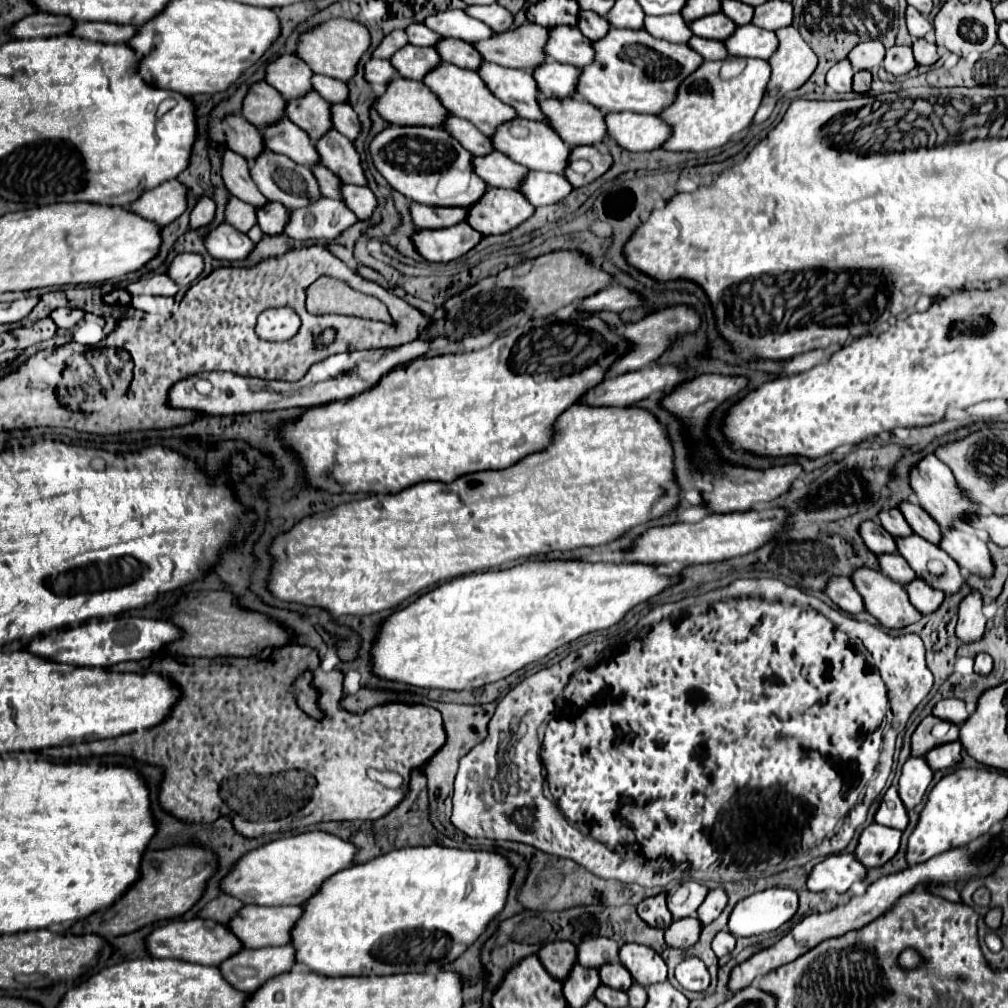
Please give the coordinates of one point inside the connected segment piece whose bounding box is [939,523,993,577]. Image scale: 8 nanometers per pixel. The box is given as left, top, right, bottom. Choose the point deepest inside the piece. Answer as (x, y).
(973, 556)

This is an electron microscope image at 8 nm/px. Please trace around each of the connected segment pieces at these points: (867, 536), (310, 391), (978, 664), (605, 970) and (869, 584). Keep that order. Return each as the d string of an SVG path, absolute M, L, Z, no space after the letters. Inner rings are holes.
M863 521L859 525L859 535L873 553L895 553L897 551L893 537L885 529L881 529L877 521Z
M415 339L411 343L405 343L401 347L393 349L369 349L369 351L357 351L357 353L341 353L327 357L313 365L309 373L301 381L279 381L279 379L259 379L259 377L243 377L237 373L221 373L221 371L205 371L191 375L187 379L177 381L169 393L167 401L169 407L173 409L191 409L203 415L213 415L213 417L229 417L229 415L247 415L255 411L279 411L279 409L291 409L291 407L315 407L315 405L325 405L331 401L341 401L341 399L351 399L367 389L371 385L377 385L377 381L397 367L399 363L409 363L421 355L425 355L429 349L427 341ZM199 379L209 379L213 389L207 395L201 395L195 389L195 383Z
M979 653L979 655L975 657L975 673L979 673L979 675L987 675L987 673L991 673L991 669L993 669L993 661L991 661L991 657L985 655L985 653Z
M605 963L605 965L601 965L599 977L601 977L601 983L605 983L605 985L609 985L613 989L621 989L621 991L627 991L629 985L633 985L631 973L621 963Z
M859 567L853 571L851 581L863 599L865 609L887 629L901 629L921 619L905 597L903 585L885 577L877 569Z

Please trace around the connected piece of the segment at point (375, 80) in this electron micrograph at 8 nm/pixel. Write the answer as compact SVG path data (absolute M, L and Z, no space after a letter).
M371 57L365 63L365 79L377 95L381 95L385 91L385 85L395 77L395 73L397 71L393 69L393 65L385 59L373 59Z

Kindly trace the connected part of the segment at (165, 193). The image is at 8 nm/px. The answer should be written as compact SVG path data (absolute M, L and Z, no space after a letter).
M177 179L165 181L163 185L141 193L141 197L129 205L129 211L153 221L155 225L167 225L175 221L185 209L185 187Z

